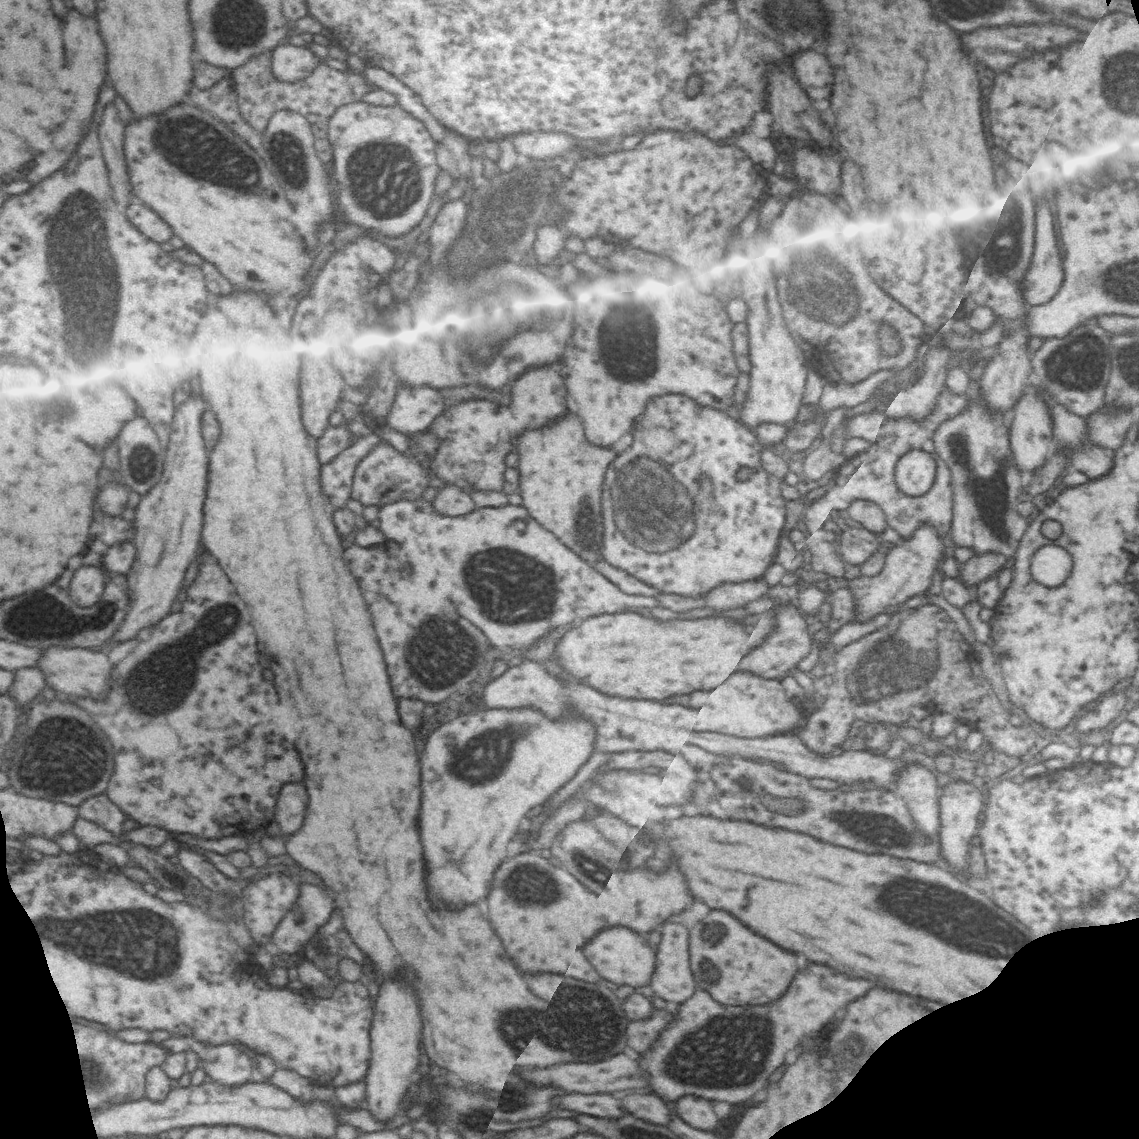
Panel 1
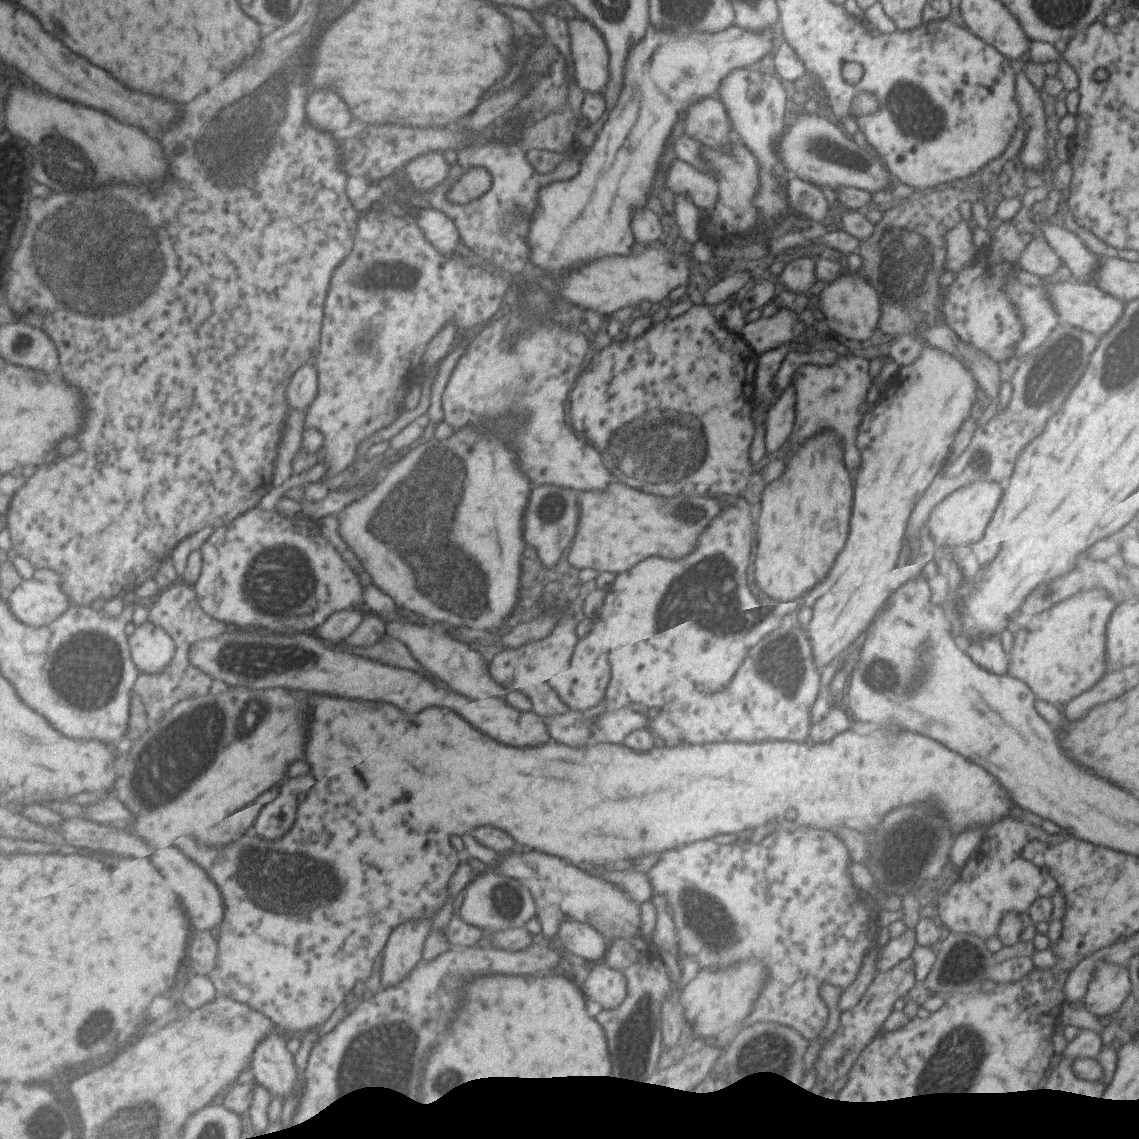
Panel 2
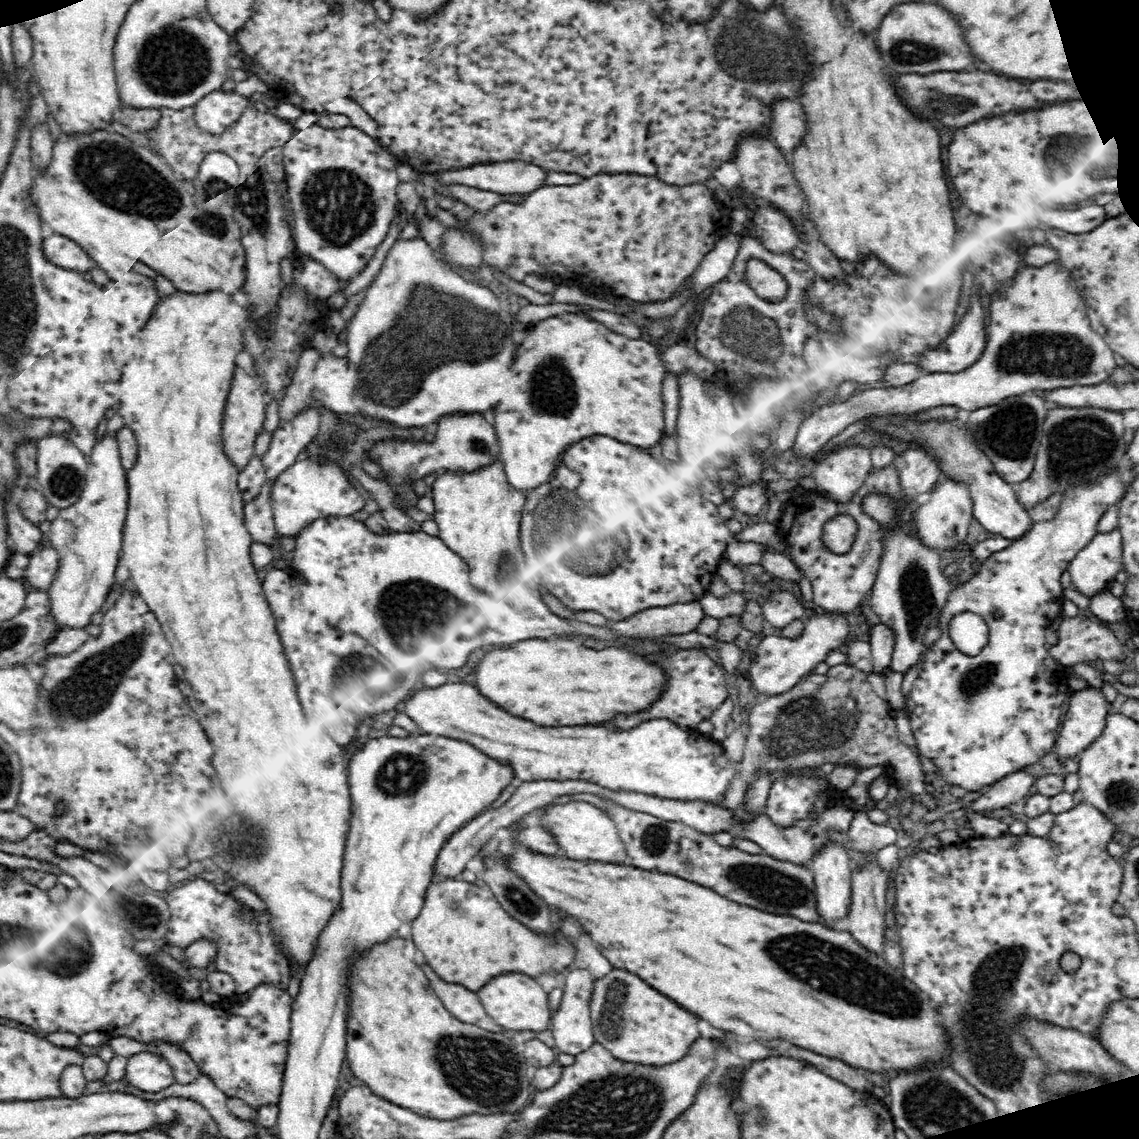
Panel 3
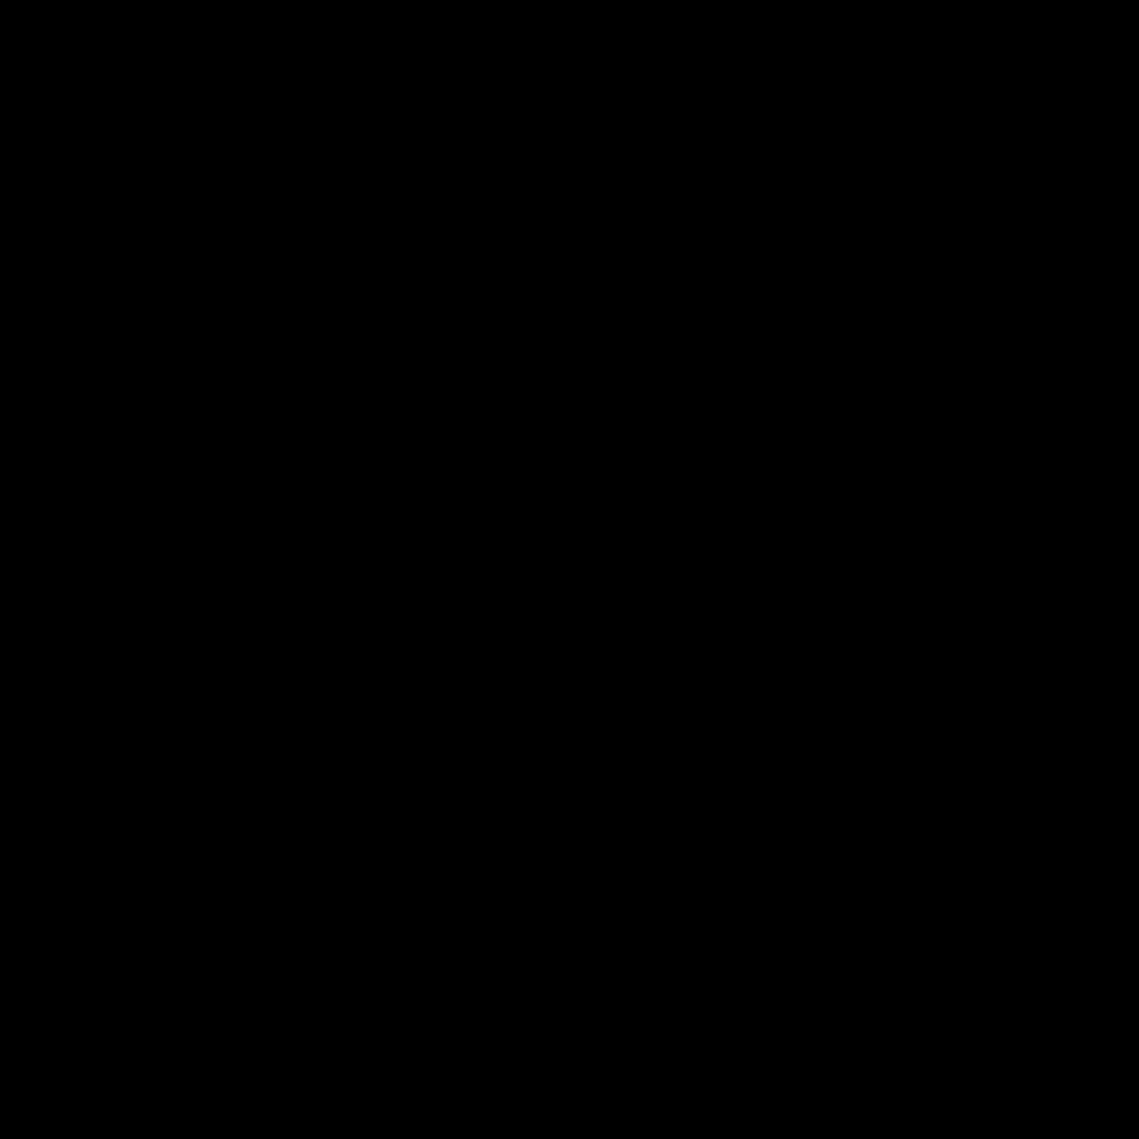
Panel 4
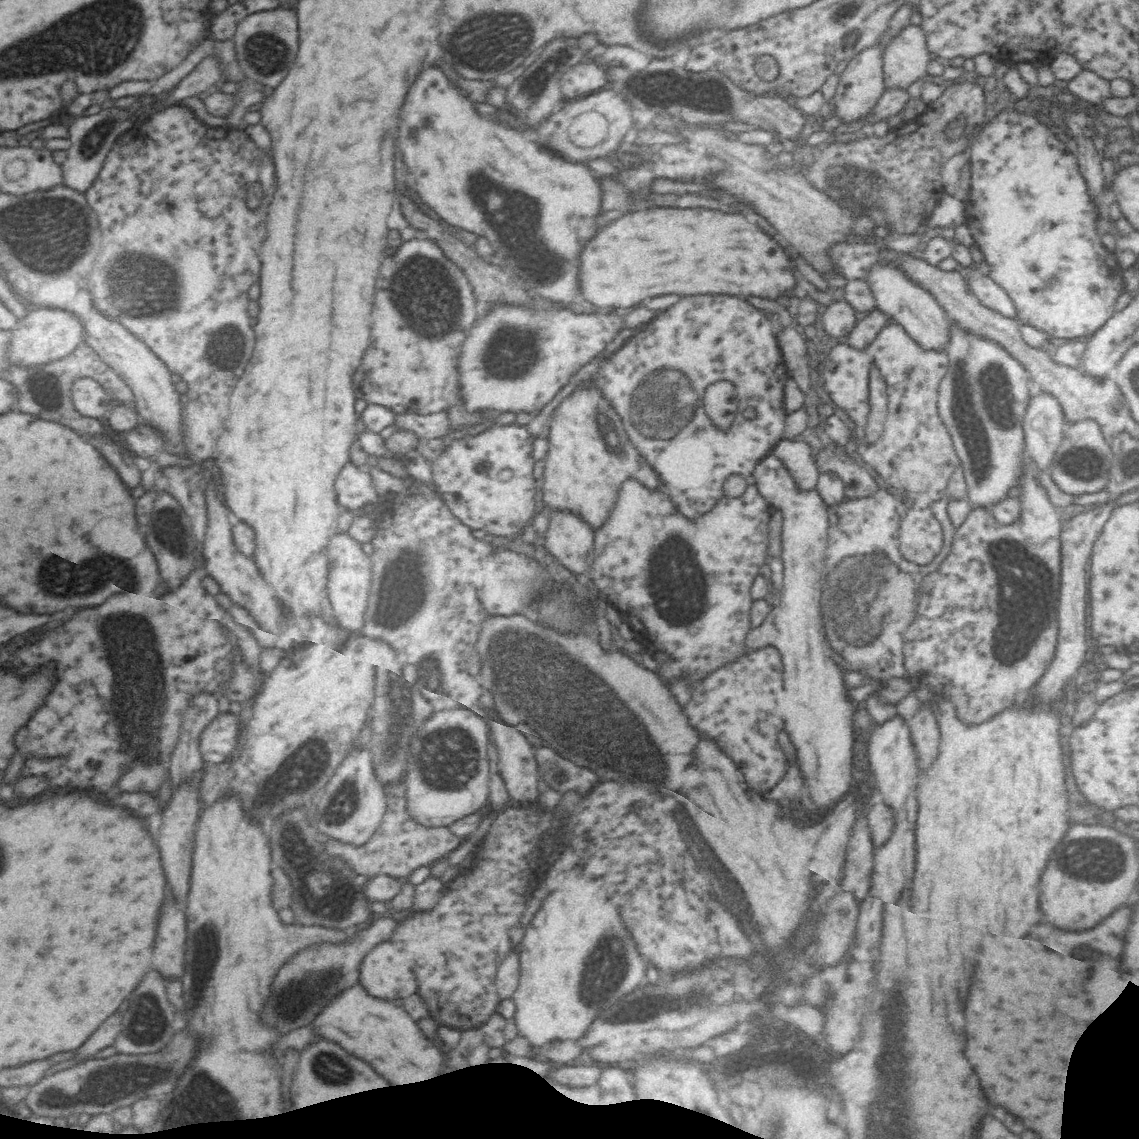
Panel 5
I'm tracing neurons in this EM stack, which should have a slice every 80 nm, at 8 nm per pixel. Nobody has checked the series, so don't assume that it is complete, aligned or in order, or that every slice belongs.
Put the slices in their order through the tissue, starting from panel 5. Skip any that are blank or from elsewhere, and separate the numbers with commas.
5, 1, 3, 2

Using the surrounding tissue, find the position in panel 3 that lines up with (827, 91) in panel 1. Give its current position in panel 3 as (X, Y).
(785, 133)

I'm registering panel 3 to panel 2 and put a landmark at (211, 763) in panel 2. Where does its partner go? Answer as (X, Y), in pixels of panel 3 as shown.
(117, 209)

